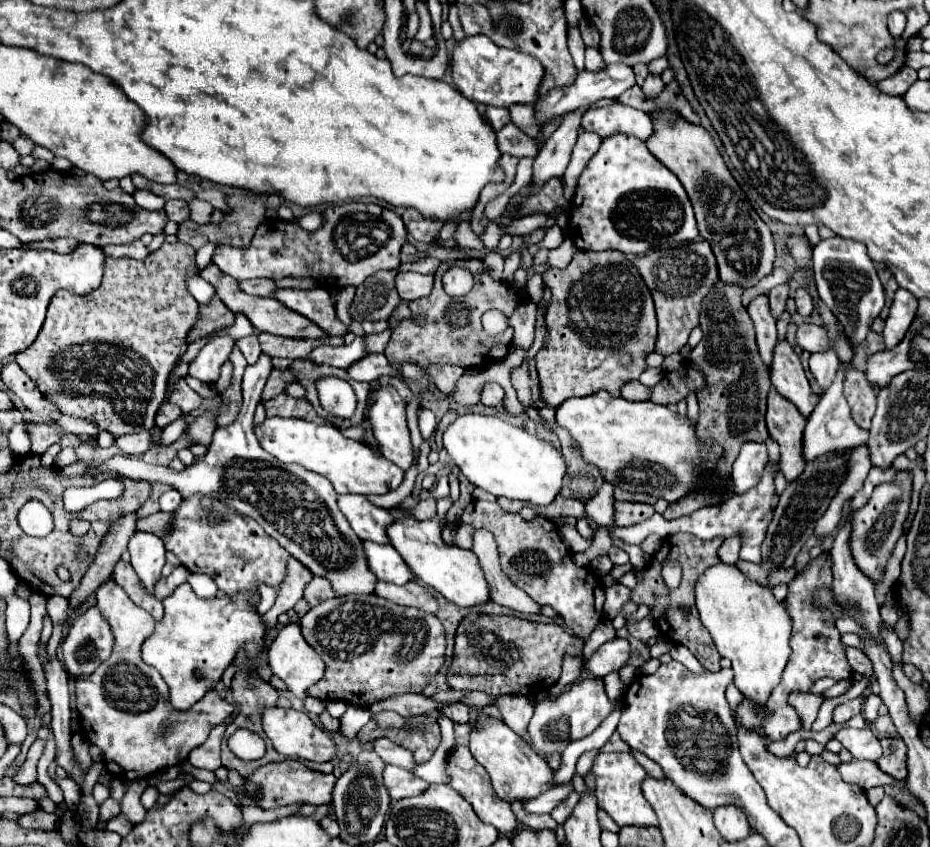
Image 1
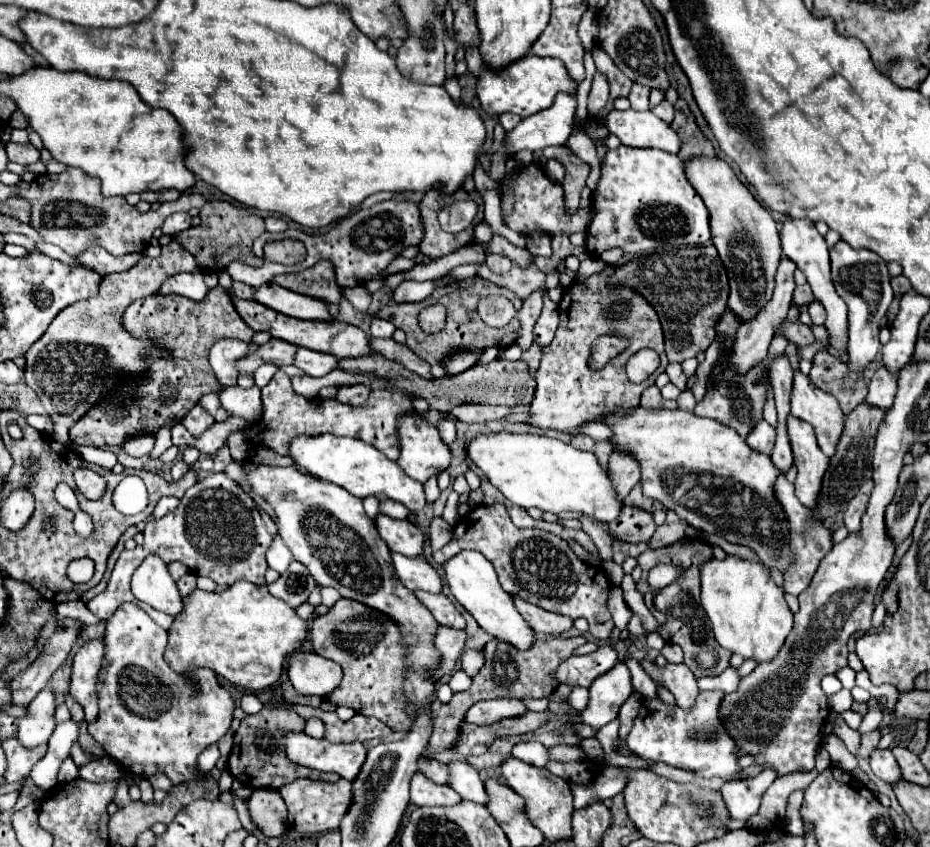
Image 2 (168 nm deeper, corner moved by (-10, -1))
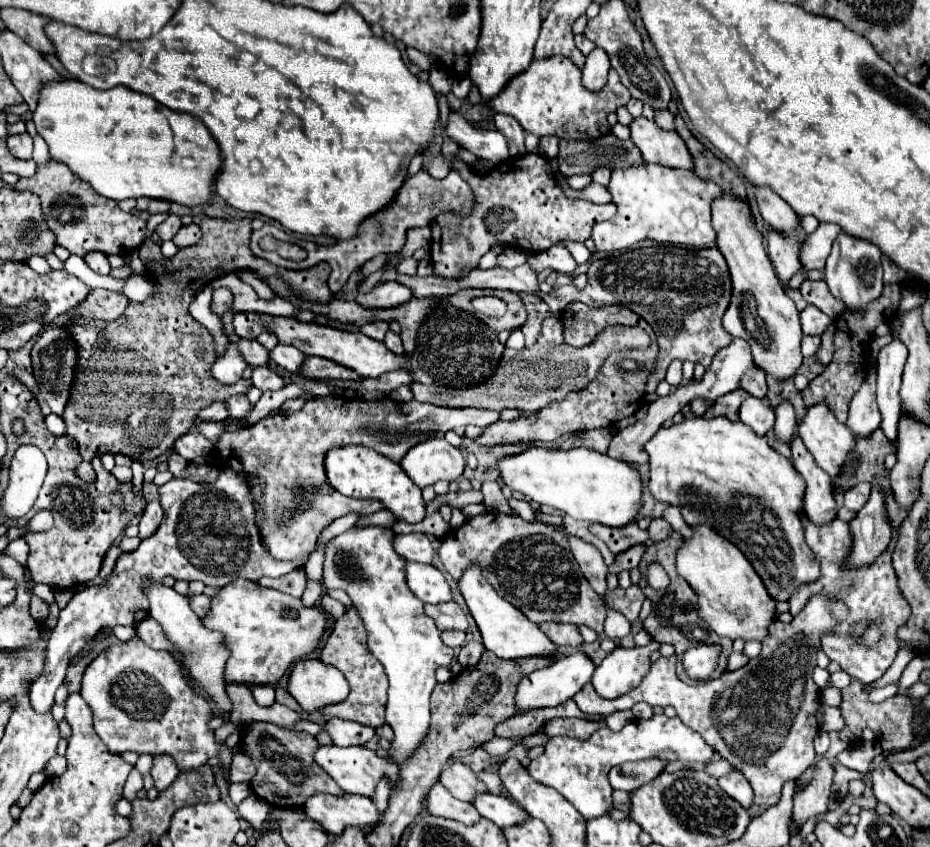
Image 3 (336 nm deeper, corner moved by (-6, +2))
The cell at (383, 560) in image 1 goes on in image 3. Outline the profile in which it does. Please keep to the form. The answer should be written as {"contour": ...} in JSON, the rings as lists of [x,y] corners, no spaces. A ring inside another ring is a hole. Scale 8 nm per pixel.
{"contour":[[[418,562],[406,564],[406,580],[410,590],[426,604],[452,602],[450,586],[444,574],[436,566],[426,566]]]}

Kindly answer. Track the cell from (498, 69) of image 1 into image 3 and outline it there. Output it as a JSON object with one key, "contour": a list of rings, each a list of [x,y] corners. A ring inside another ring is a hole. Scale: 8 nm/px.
{"contour":[[[552,56],[533,60],[530,66],[512,78],[508,86],[496,96],[490,106],[494,112],[514,116],[522,128],[536,136],[556,136],[560,140],[594,140],[610,132],[606,116],[630,100],[628,88],[618,80],[618,74],[610,70],[608,82],[600,92],[590,92],[580,82],[582,72],[566,56]]]}

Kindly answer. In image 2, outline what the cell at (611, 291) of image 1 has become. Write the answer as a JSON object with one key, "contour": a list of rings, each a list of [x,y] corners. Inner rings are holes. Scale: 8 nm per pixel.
{"contour":[[[604,265],[600,273],[594,273],[580,281],[574,279],[574,283],[564,291],[558,303],[560,327],[554,335],[554,341],[542,349],[542,363],[536,371],[536,393],[530,403],[532,425],[566,433],[576,429],[584,421],[602,421],[602,417],[614,411],[616,407],[622,409],[638,407],[642,391],[648,385],[652,385],[656,375],[662,373],[664,367],[668,365],[658,313],[632,287],[608,283],[614,271],[616,271],[614,265]],[[602,335],[614,335],[626,339],[628,351],[622,351],[618,357],[610,359],[606,367],[592,369],[590,367],[592,343]],[[644,347],[654,349],[660,355],[662,363],[660,369],[654,375],[650,375],[646,381],[632,383],[626,377],[624,365],[630,355],[634,355],[638,349]]]}

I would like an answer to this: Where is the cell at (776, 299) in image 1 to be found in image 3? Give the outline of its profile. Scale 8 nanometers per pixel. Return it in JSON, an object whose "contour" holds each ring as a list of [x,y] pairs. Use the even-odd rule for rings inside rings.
{"contour":[[[806,280],[806,282],[800,286],[800,292],[802,292],[802,296],[804,296],[804,300],[806,300],[808,304],[818,306],[818,308],[820,308],[822,312],[826,312],[830,318],[838,318],[838,316],[842,314],[842,310],[844,310],[844,306],[840,304],[840,300],[836,300],[836,298],[830,294],[830,290],[828,290],[828,286],[826,286],[824,280],[820,280],[820,282]]]}

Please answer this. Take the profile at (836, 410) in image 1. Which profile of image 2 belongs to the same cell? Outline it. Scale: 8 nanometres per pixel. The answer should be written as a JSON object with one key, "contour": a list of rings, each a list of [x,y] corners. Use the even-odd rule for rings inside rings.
{"contour":[[[838,241],[830,249],[832,261],[832,281],[838,295],[848,305],[848,323],[850,323],[850,341],[848,341],[848,375],[844,377],[844,389],[852,391],[858,381],[858,375],[874,361],[880,351],[878,331],[880,321],[886,315],[892,303],[892,287],[890,287],[890,273],[876,253],[868,249],[852,249],[846,241]]]}

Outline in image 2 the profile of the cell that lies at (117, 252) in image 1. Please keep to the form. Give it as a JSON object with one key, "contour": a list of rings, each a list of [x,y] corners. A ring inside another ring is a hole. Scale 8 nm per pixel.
{"contour":[[[90,247],[86,249],[82,255],[78,255],[76,259],[94,269],[96,273],[110,275],[110,273],[120,273],[120,271],[128,271],[130,267],[134,267],[134,263],[138,263],[144,255],[142,253],[130,253],[130,255],[122,255],[122,257],[114,257],[110,255],[104,247]]]}

